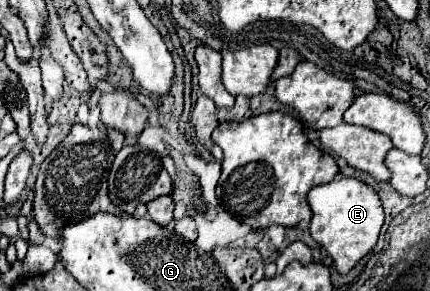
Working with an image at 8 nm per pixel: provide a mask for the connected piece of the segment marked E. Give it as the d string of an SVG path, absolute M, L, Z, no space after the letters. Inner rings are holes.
M342 178L312 188L308 192L308 204L312 208L310 236L332 256L336 270L340 274L348 274L378 240L384 224L384 210L378 194L356 178Z

